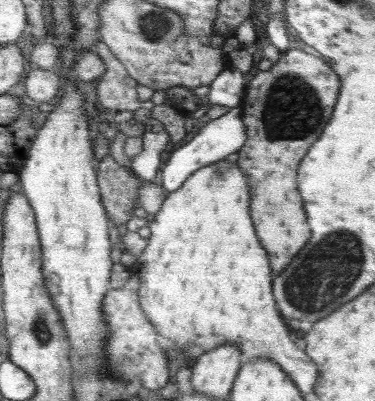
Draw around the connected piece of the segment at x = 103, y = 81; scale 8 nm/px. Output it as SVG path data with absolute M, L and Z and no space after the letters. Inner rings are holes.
M101 40L93 47L106 67L105 73L96 80L97 102L115 112L139 109L142 106L136 91L139 82L128 74L125 66Z

